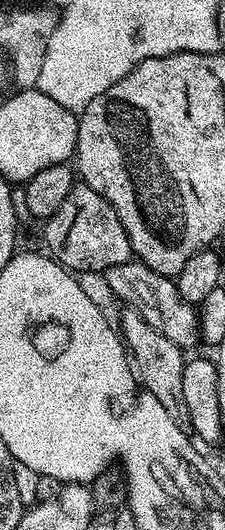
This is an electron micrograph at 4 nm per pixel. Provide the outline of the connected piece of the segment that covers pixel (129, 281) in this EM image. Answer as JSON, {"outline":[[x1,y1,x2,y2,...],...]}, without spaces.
{"outline":[[138,260,127,261,118,267,110,267,104,270,102,280,108,284,108,289,127,308,136,309,154,331,162,331,170,343,174,343,180,349,191,351,195,345,201,344,200,340,200,315,197,306,186,303,182,295,178,295,175,280,150,267,146,267]]}

